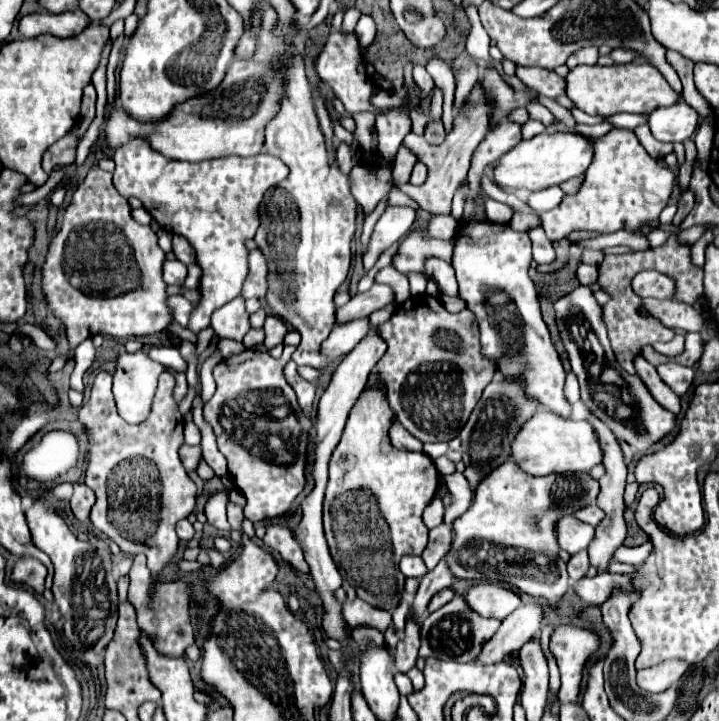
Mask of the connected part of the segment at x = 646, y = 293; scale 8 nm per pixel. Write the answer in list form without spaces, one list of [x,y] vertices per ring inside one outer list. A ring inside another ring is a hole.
[[[640,271],[632,279],[632,289],[640,297],[668,299],[668,295],[672,295],[672,279],[658,271]]]

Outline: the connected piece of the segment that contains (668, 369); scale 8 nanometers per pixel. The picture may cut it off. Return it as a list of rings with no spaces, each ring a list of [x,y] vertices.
[[[662,363],[656,367],[660,379],[676,393],[676,395],[684,395],[694,379],[694,369],[692,367],[684,367],[678,363]]]

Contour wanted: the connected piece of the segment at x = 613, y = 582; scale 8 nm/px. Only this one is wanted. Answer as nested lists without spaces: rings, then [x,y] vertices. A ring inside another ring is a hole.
[[[602,573],[596,577],[582,577],[580,581],[572,583],[574,593],[584,601],[584,603],[594,603],[594,605],[602,605],[604,599],[612,593],[612,589],[626,589],[632,591],[632,583],[630,583],[630,575],[610,575],[610,573]]]

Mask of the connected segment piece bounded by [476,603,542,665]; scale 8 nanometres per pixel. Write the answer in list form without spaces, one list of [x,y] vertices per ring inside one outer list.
[[[528,603],[518,607],[502,621],[500,629],[492,635],[492,639],[484,643],[476,661],[480,665],[494,665],[504,661],[510,653],[518,651],[522,643],[528,641],[540,629],[540,621],[542,621],[540,605]]]

